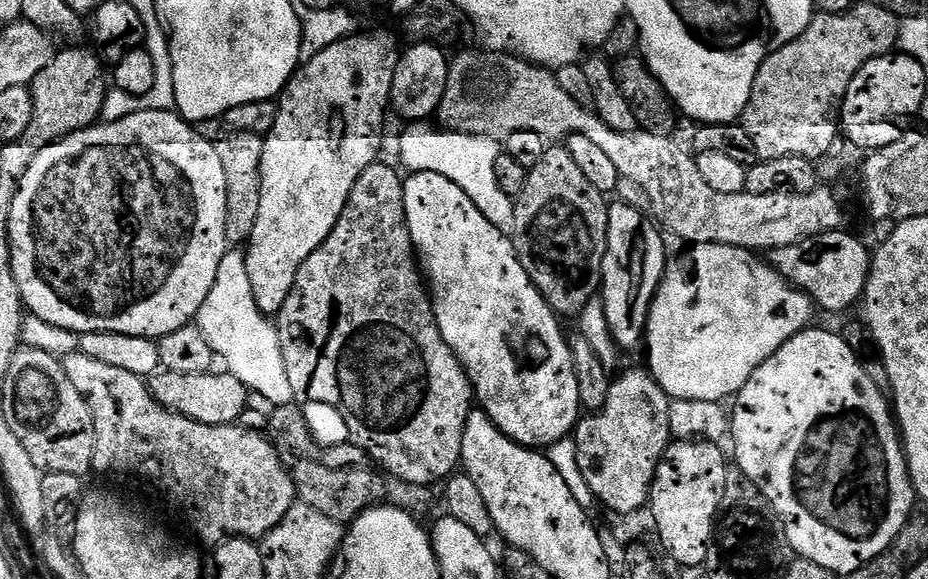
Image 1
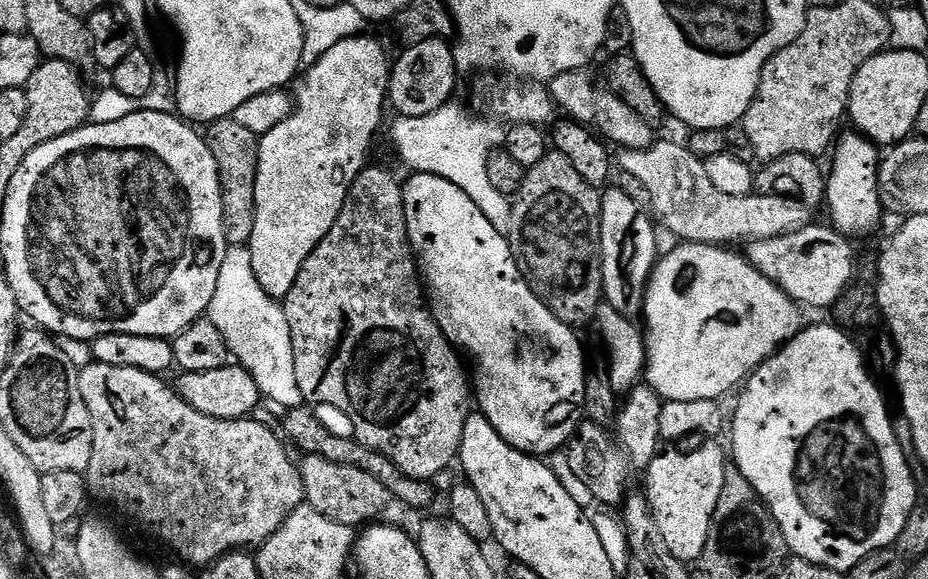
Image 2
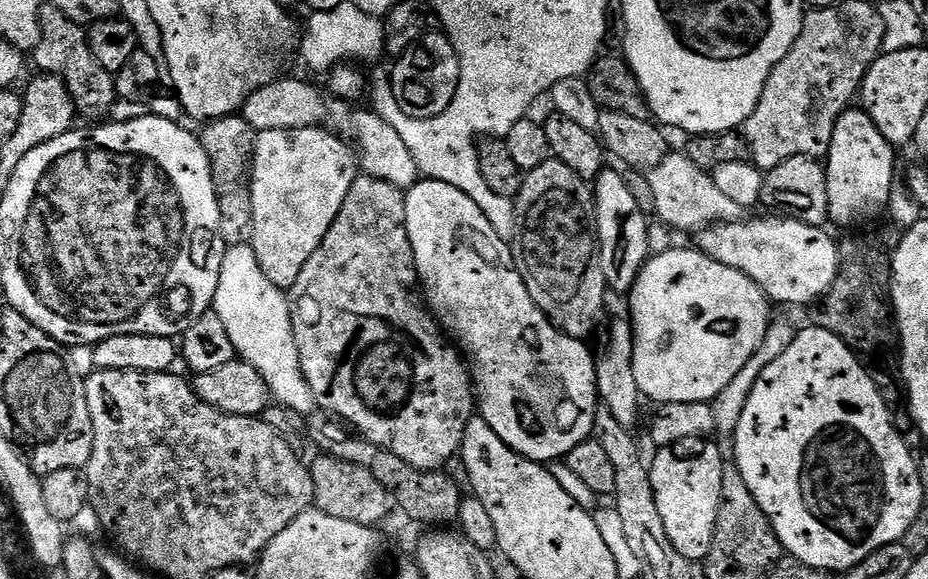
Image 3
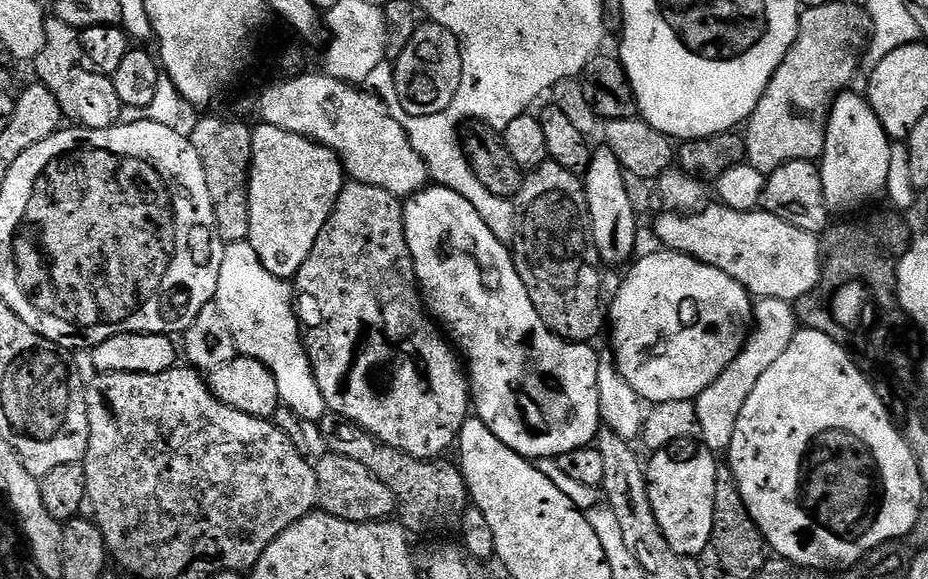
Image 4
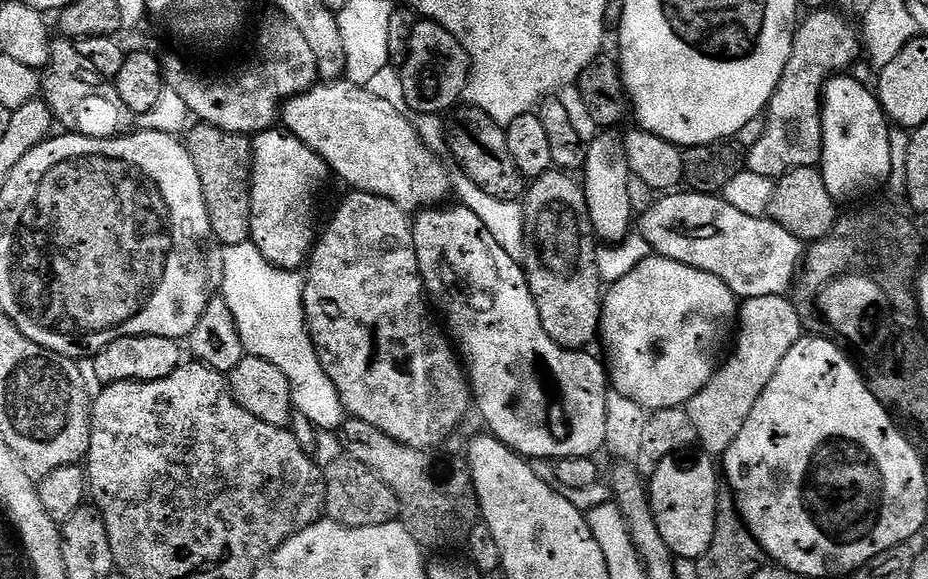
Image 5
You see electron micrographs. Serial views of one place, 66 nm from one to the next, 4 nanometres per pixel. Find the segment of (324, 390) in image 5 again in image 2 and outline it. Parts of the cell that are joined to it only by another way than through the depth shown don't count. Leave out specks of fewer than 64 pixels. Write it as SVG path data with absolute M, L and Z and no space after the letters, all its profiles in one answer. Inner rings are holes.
M229 247L226 258L222 258L222 270L218 270L218 290L214 290L206 316L214 322L214 326L218 326L235 363L253 376L260 387L261 397L268 399L269 396L284 410L299 408L305 403L295 377L294 350L283 303L258 286L247 247Z

